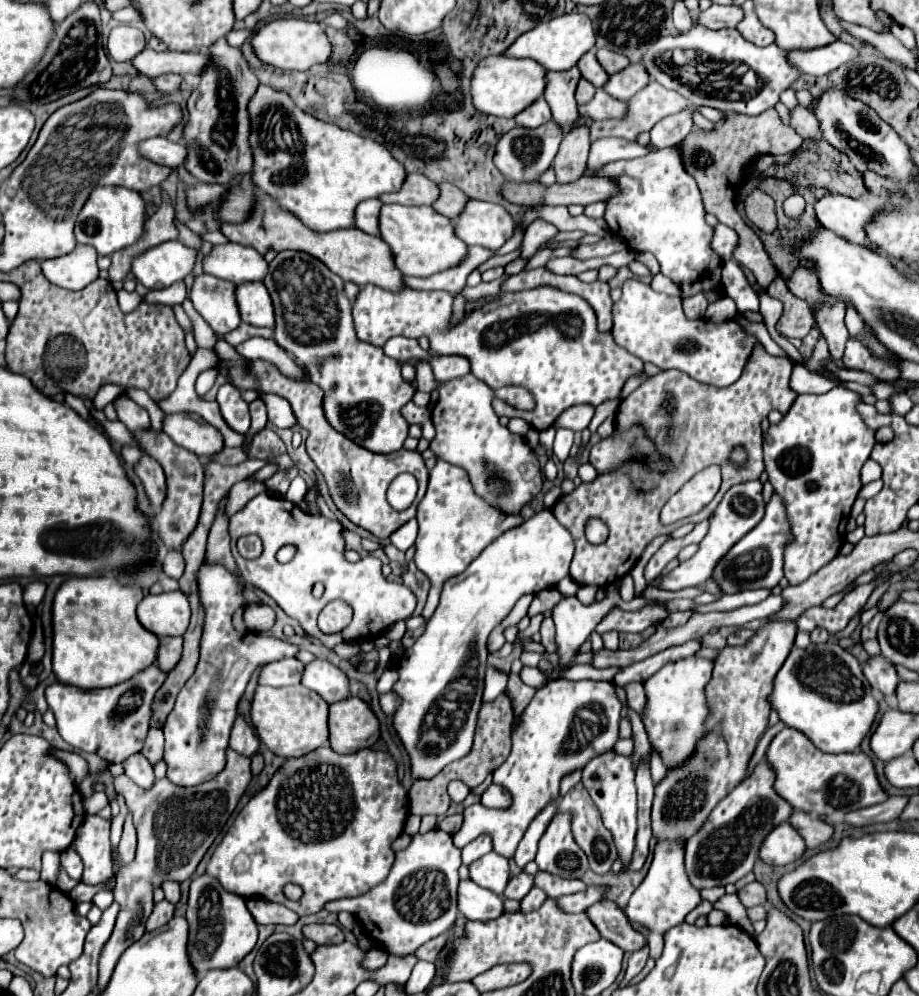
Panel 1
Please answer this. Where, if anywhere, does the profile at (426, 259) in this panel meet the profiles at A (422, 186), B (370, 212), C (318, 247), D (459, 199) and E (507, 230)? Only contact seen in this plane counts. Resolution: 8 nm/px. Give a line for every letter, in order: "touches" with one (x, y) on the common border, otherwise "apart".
A: touches (407, 205)
B: touches (379, 220)
C: touches (393, 256)
D: touches (442, 213)
E: touches (459, 236)

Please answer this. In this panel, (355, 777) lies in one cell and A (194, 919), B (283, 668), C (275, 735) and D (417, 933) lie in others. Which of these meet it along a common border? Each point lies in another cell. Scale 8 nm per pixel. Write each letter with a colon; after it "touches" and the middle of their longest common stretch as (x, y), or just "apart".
A: touches (223, 886)
B: apart
C: touches (313, 750)
D: touches (368, 890)

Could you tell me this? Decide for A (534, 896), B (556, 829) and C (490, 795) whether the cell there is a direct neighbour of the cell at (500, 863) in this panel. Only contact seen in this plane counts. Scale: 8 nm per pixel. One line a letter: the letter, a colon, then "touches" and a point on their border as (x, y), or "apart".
A: apart
B: apart
C: apart

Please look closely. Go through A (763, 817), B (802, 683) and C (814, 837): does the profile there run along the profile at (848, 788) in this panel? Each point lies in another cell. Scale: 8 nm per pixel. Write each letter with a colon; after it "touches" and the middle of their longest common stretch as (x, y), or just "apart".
A: touches (775, 788)
B: touches (815, 744)
C: touches (816, 816)

